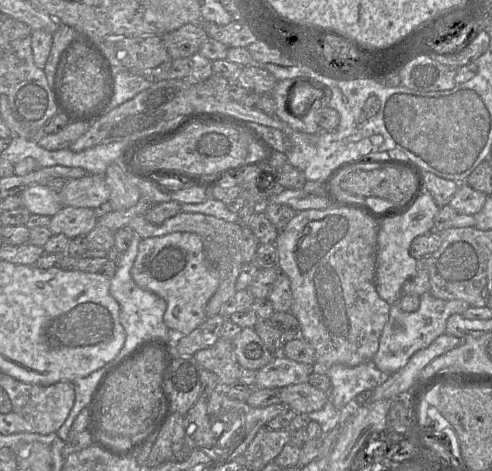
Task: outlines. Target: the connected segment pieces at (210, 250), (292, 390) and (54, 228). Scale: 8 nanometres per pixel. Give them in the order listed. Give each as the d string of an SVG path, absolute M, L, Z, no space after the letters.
M180 212L160 225L149 222L145 216L138 216L128 226L140 237L140 239L161 237L171 233L194 233L198 235L203 244L203 251L207 261L217 271L219 286L206 305L207 318L219 314L219 310L225 302L237 292L235 284L244 265L242 258L242 233L243 228L237 223L231 223L202 213Z
M309 382L281 388L281 403L296 413L308 414L321 410L329 400L329 394L313 387Z
M63 206L51 217L48 227L52 235L64 234L71 239L86 236L96 227L97 221L94 209Z

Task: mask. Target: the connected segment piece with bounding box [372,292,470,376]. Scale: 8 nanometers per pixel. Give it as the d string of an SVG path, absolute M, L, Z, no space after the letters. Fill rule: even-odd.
M426 292L420 296L419 308L414 312L404 312L399 301L390 307L387 323L379 339L379 348L373 357L376 367L386 376L403 368L417 351L428 347L437 337L445 333L448 318L462 314L470 307L464 300L442 300Z

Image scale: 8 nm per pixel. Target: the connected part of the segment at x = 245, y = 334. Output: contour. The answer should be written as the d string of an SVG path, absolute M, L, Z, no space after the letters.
M243 328L231 342L237 362L243 369L257 371L275 357L265 346L254 328Z

